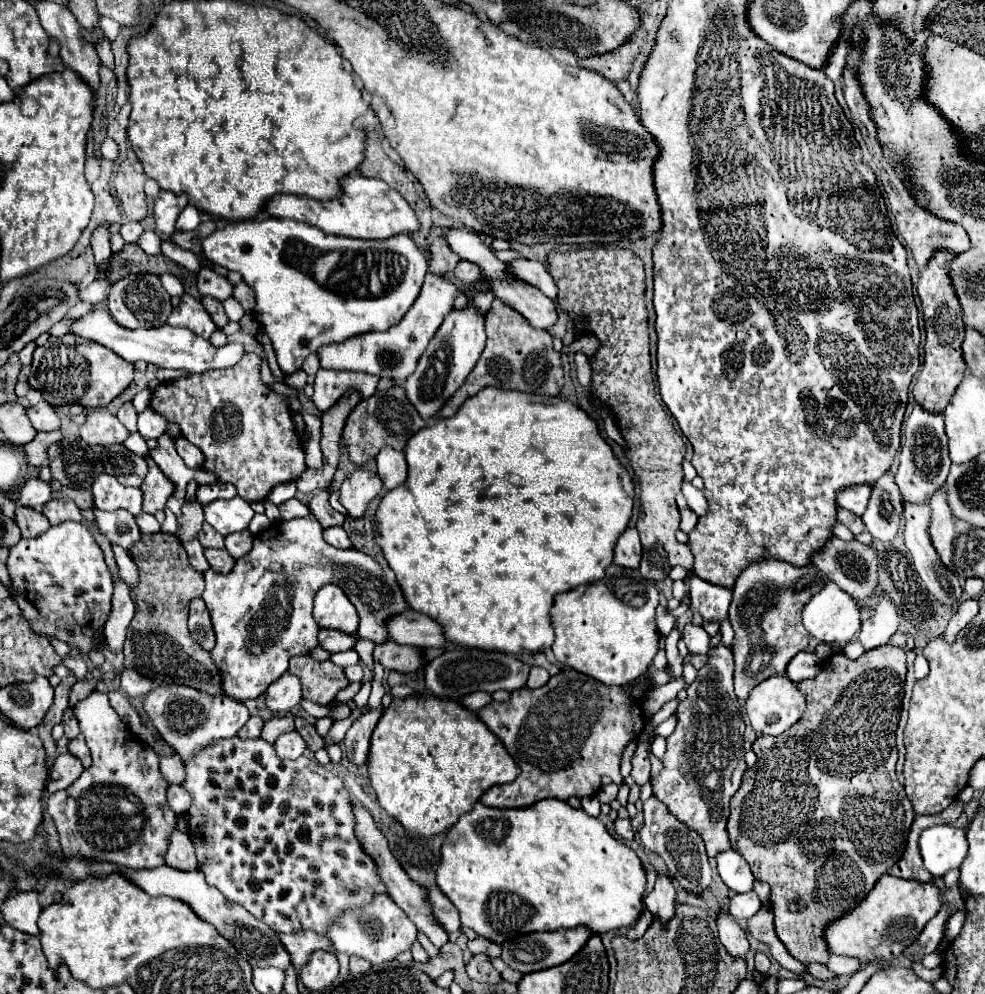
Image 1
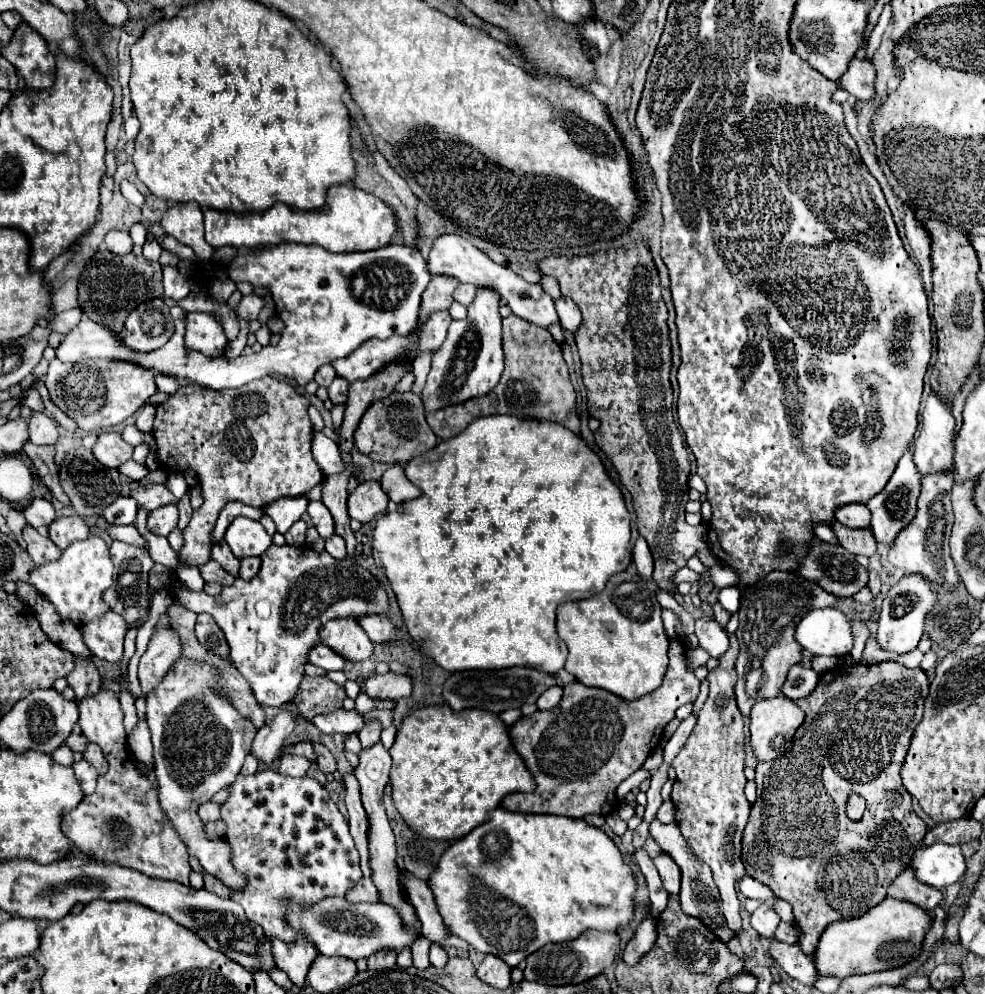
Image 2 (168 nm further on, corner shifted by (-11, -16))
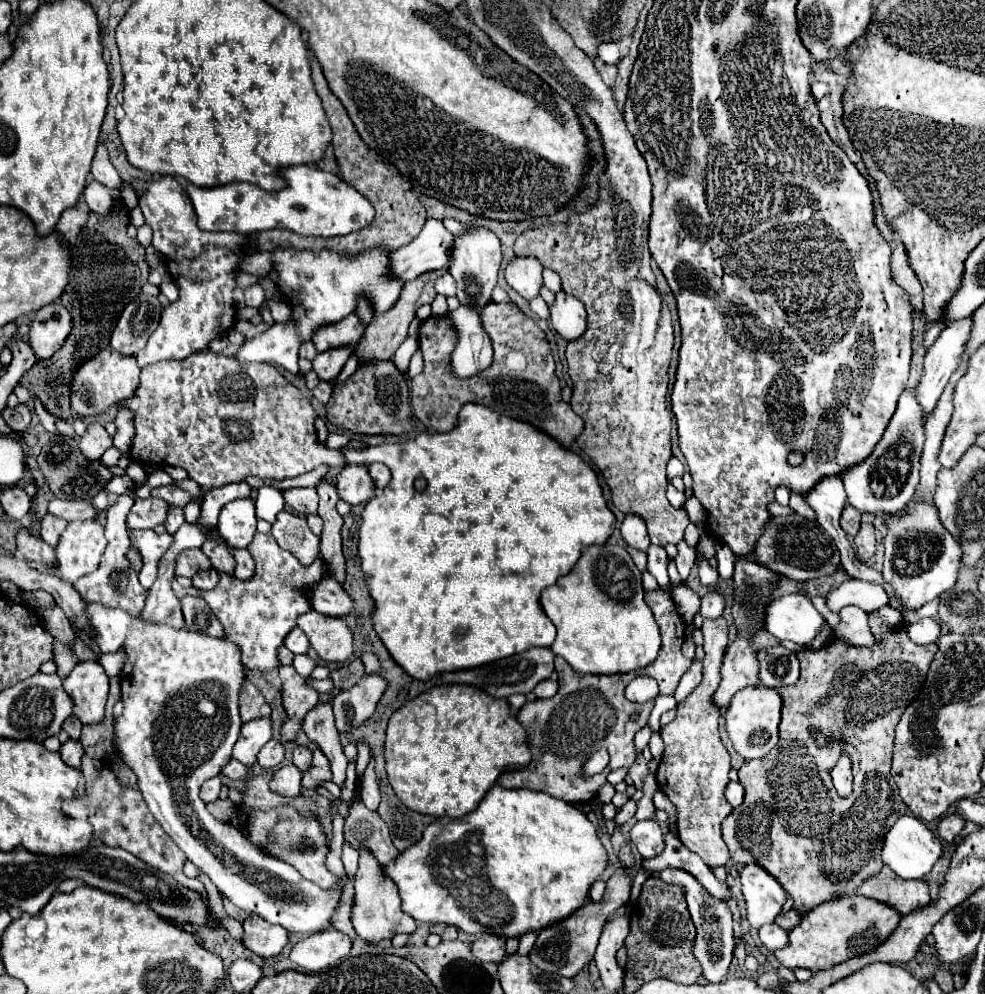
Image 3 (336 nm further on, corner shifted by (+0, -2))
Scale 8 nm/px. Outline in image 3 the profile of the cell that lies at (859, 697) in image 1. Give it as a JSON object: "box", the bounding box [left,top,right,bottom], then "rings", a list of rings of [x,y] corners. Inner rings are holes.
{"box":[722,624,938,912],"rings":[[[876,624],[872,628],[872,634],[876,638],[872,648],[864,648],[864,646],[850,646],[846,642],[842,642],[840,638],[834,638],[830,644],[822,646],[820,650],[806,650],[806,652],[798,652],[798,660],[800,660],[800,678],[796,684],[780,688],[780,696],[782,696],[782,718],[784,722],[780,724],[780,742],[776,746],[776,750],[772,750],[770,754],[766,754],[760,760],[748,760],[742,764],[742,768],[738,770],[738,778],[740,784],[744,786],[746,794],[744,794],[744,802],[734,808],[730,812],[730,816],[722,822],[722,838],[730,850],[730,856],[736,864],[750,864],[750,862],[760,862],[760,866],[764,866],[772,876],[776,876],[776,880],[784,886],[784,890],[788,892],[788,896],[794,900],[794,908],[800,912],[808,912],[812,910],[816,904],[822,904],[824,900],[836,898],[838,894],[844,892],[852,892],[856,890],[856,886],[860,886],[860,882],[864,882],[864,878],[870,878],[872,874],[878,874],[878,870],[884,866],[880,852],[882,852],[882,842],[884,836],[888,834],[888,830],[894,826],[894,822],[906,814],[906,806],[902,802],[902,798],[898,796],[896,790],[896,782],[890,774],[890,764],[892,764],[892,752],[894,752],[894,728],[902,716],[902,712],[906,710],[906,706],[916,698],[916,694],[920,692],[924,680],[926,680],[926,672],[930,668],[930,662],[934,658],[934,654],[938,652],[936,644],[926,644],[926,646],[918,646],[908,638],[906,628],[892,628],[886,624]],[[846,750],[852,758],[852,774],[854,774],[854,790],[848,798],[840,798],[838,792],[834,790],[832,778],[830,778],[830,770],[834,768],[840,752]]]}

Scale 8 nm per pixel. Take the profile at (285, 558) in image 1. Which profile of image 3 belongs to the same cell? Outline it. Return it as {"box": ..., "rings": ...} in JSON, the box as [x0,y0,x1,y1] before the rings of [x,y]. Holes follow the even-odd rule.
{"box":[204,534,326,672],"rings":[[[256,534],[254,542],[250,544],[250,554],[256,562],[256,574],[248,582],[236,582],[236,578],[228,574],[220,574],[220,582],[216,588],[204,592],[204,600],[214,610],[218,620],[224,626],[226,638],[232,638],[242,648],[242,662],[248,670],[260,670],[268,672],[272,668],[278,668],[280,662],[276,658],[278,648],[282,646],[284,634],[296,626],[296,620],[300,614],[308,612],[308,602],[288,586],[288,582],[316,582],[316,578],[326,578],[324,566],[320,558],[304,568],[292,554],[282,550],[272,534]]]}

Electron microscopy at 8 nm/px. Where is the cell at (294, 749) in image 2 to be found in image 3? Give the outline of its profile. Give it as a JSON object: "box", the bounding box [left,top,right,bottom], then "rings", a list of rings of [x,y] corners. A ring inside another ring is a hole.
{"box":[294,746,312,772],"rings":[[[296,746],[294,748],[294,766],[300,772],[306,772],[312,766],[312,752],[306,746]]]}

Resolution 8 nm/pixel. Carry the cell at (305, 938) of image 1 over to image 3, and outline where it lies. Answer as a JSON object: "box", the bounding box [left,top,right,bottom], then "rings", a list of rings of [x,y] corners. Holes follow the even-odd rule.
{"box":[242,916,288,958],"rings":[[[250,916],[242,922],[244,926],[244,948],[260,958],[276,958],[288,942],[288,932],[282,926],[264,922],[260,916]]]}

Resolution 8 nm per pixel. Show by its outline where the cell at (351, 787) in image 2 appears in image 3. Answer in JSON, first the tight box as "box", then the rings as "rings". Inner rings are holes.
{"box":[304,702,346,786],"rings":[[[318,702],[304,718],[304,732],[310,742],[314,742],[330,760],[334,782],[338,786],[346,780],[346,756],[338,738],[338,732],[334,728],[334,714],[330,702]]]}

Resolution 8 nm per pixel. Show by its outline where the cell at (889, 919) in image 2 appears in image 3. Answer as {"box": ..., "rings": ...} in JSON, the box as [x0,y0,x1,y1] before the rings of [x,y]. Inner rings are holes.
{"box":[774,896,900,972],"rings":[[[856,896],[834,898],[806,912],[800,924],[788,932],[788,946],[782,950],[774,950],[774,956],[782,966],[790,970],[794,968],[808,968],[812,972],[826,970],[850,958],[872,952],[892,934],[898,922],[900,914],[896,914],[896,910],[888,910],[888,906],[872,902],[872,898]]]}

